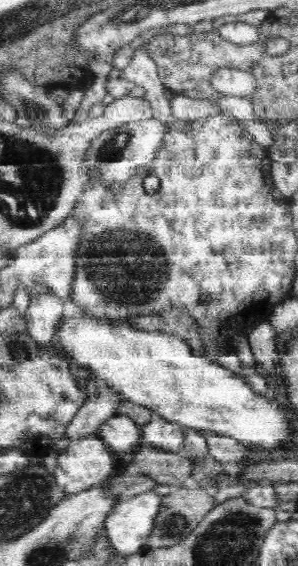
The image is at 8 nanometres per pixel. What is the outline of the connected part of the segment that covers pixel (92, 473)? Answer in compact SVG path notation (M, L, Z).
M98 434L86 435L71 440L64 452L59 454L57 458L58 468L54 472L57 485L62 489L64 496L75 495L94 486L99 480L109 478L113 468L118 465L112 458L112 453L113 451L106 444L106 441Z

